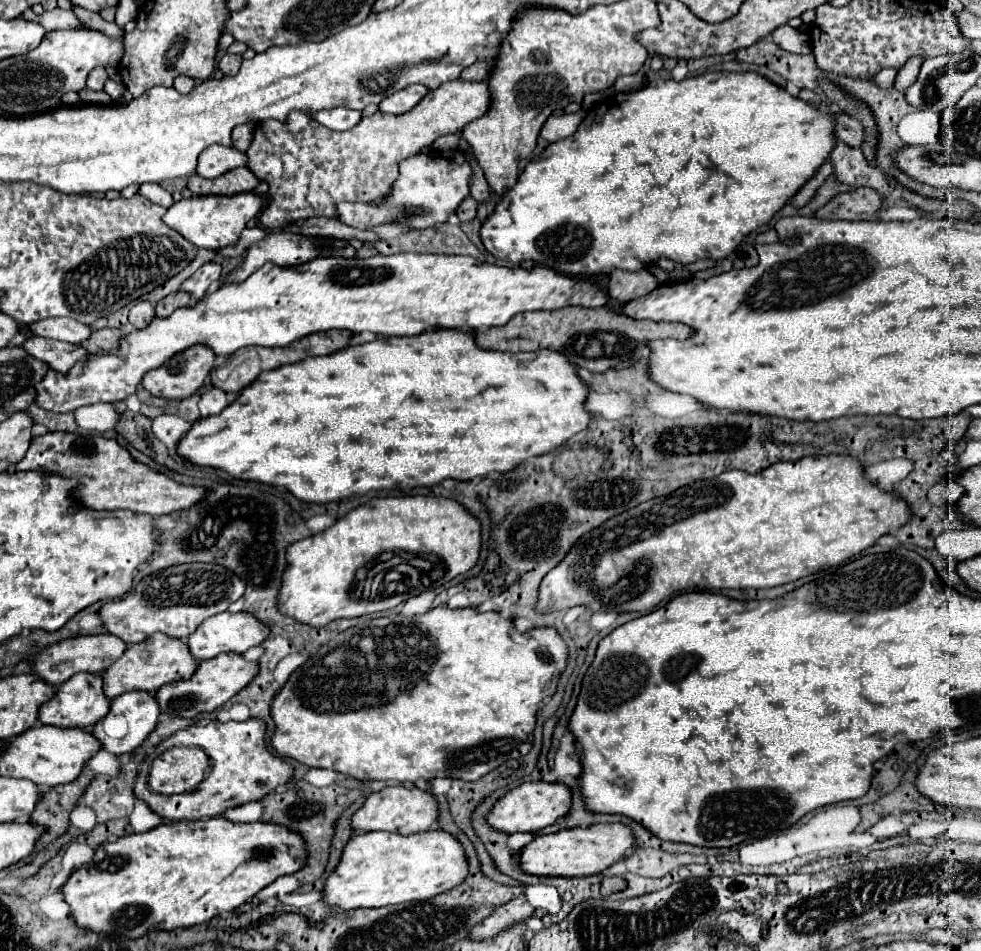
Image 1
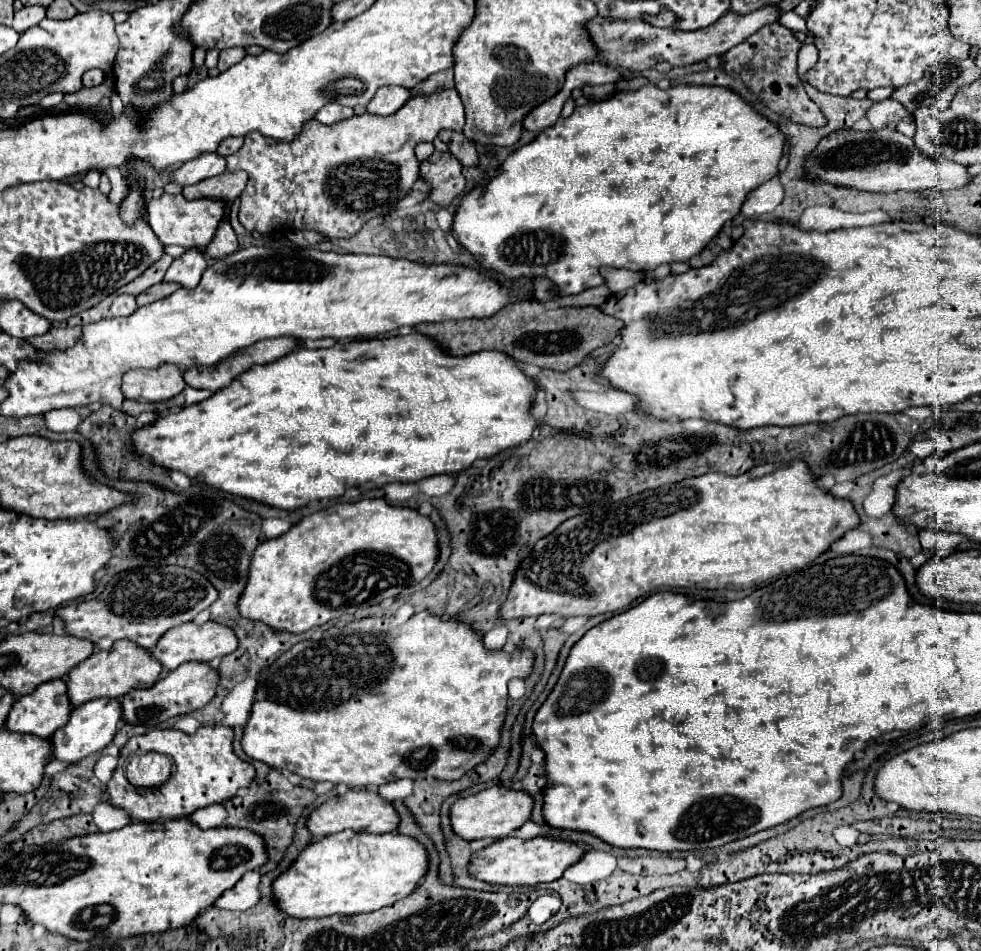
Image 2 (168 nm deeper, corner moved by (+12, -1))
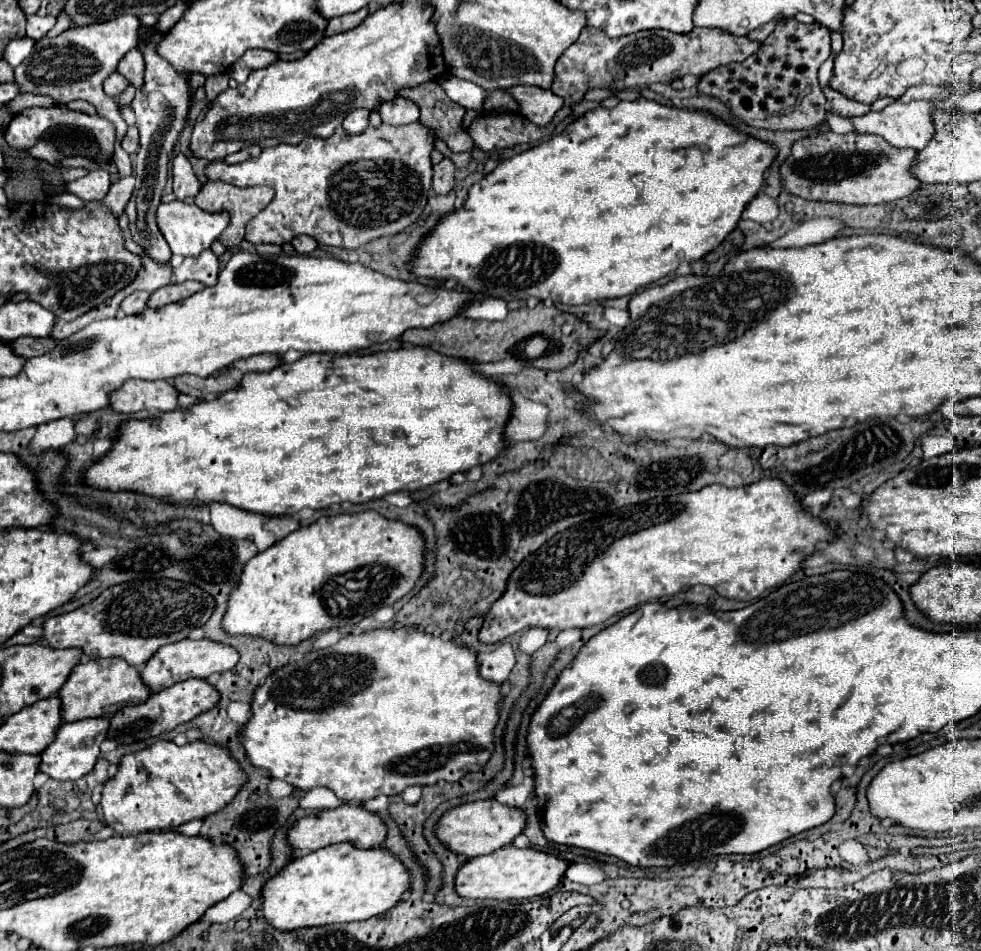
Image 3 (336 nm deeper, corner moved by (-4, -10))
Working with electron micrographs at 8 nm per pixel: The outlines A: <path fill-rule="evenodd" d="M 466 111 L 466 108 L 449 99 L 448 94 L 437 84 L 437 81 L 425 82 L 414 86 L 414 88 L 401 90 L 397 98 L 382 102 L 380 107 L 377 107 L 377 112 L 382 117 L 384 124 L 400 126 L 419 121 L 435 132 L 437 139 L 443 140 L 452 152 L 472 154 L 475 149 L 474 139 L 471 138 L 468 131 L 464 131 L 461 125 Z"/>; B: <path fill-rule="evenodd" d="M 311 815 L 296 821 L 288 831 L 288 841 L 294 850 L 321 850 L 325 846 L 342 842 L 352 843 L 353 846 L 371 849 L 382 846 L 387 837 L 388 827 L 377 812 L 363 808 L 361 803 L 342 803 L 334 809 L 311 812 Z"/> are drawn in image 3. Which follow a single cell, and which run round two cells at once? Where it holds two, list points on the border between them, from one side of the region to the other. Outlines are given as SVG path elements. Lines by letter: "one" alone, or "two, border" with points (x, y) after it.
A: two, border (398, 95), (410, 99), (416, 105), (419, 110), (419, 120)
B: one

